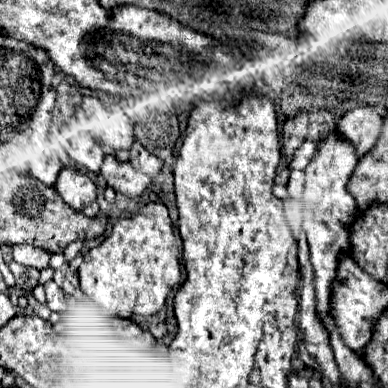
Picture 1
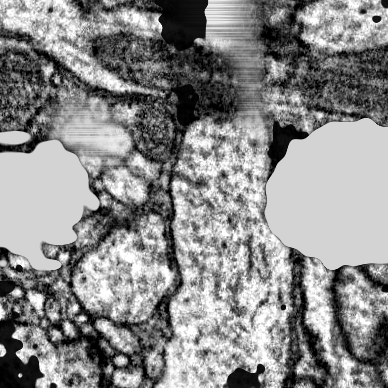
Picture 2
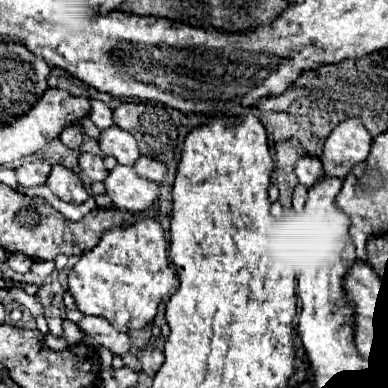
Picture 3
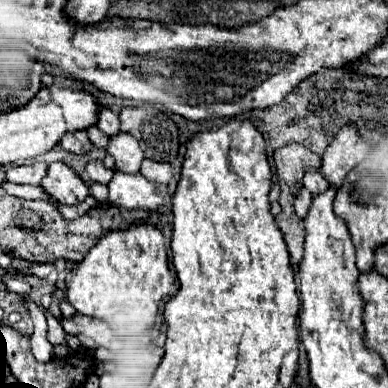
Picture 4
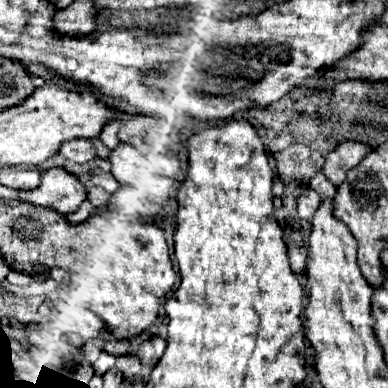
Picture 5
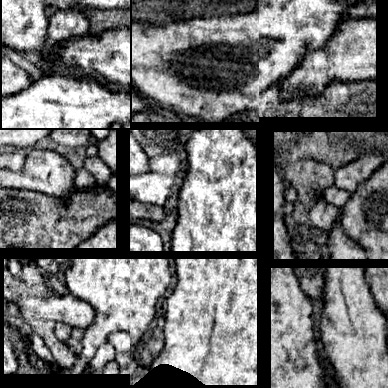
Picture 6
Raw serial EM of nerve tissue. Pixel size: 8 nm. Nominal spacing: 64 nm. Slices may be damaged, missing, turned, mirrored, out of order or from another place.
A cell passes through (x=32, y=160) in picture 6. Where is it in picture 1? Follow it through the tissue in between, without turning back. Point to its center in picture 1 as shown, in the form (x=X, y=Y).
(x=77, y=189)

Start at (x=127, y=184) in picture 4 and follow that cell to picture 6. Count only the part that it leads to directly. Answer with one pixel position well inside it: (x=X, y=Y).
(x=149, y=189)

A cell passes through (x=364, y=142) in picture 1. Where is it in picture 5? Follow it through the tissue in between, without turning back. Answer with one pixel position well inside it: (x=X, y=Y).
(x=348, y=156)

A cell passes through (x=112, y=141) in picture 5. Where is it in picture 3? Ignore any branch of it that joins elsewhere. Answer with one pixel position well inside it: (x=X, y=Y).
(x=102, y=115)

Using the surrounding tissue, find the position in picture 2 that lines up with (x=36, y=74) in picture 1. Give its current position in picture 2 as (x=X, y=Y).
(x=41, y=71)

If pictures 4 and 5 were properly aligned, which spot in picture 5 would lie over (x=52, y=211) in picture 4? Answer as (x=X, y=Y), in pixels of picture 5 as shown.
(x=50, y=216)

